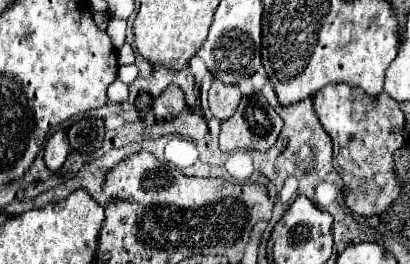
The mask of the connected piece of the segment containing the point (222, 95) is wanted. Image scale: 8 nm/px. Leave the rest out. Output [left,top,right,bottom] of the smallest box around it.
[209,79,241,121]

